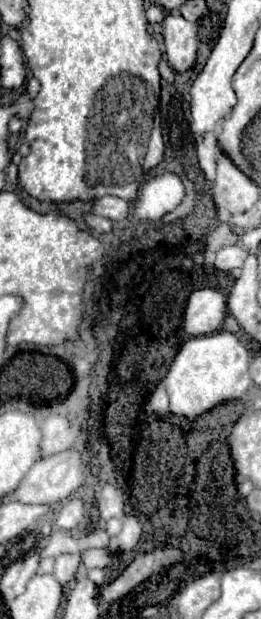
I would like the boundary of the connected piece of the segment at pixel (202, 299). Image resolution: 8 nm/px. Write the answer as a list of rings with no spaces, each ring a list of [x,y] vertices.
[[[196,290],[190,294],[184,310],[184,330],[190,336],[212,334],[224,320],[226,298],[220,290]]]

